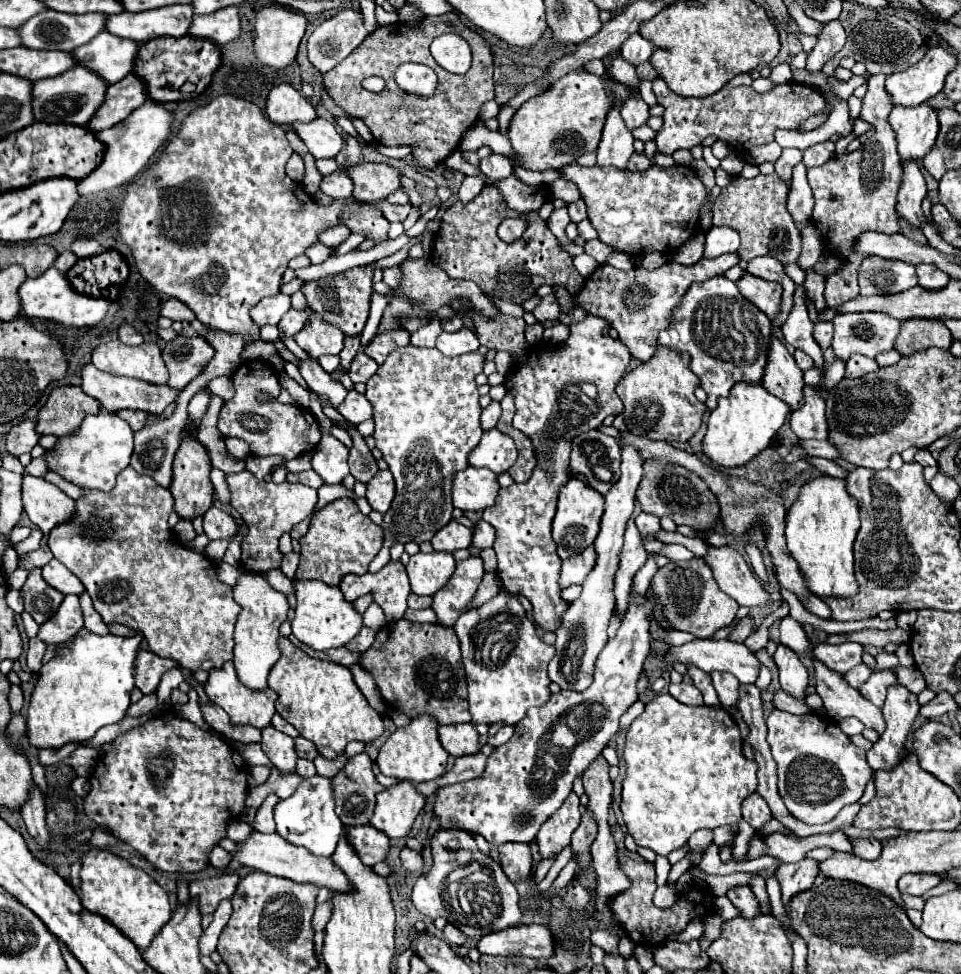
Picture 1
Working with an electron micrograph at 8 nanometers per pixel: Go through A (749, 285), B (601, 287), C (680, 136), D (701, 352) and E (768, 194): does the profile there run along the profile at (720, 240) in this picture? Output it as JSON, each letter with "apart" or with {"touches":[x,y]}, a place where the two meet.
{"A":"apart","B":{"touches":[719,255]},"C":"apart","D":"apart","E":{"touches":[734,229]}}

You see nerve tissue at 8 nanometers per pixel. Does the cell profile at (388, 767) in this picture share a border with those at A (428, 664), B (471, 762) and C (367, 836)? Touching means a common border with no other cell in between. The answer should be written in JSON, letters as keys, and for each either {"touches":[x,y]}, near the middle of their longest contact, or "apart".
{"A":{"touches":[427,714]},"B":{"touches":[431,780]},"C":"apart"}

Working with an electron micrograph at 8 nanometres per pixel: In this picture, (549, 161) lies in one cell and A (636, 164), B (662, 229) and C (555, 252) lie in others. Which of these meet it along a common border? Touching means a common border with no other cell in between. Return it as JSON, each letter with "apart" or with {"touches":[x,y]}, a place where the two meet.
{"A":"apart","B":{"touches":[568,164]},"C":"apart"}

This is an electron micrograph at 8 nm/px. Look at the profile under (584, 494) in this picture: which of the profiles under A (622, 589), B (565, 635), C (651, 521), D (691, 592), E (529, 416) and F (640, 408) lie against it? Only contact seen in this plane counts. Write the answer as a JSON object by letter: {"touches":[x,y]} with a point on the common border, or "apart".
{"A":"apart","B":{"touches":[600,520]},"C":"apart","D":"apart","E":{"touches":[553,519]},"F":"apart"}

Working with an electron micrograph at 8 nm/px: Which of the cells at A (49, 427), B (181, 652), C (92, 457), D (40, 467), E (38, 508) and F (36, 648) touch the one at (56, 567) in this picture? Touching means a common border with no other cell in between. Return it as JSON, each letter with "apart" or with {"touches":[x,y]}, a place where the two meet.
{"A":"apart","B":{"touches":[71,572]},"C":"apart","D":"apart","E":"apart","F":"apart"}

